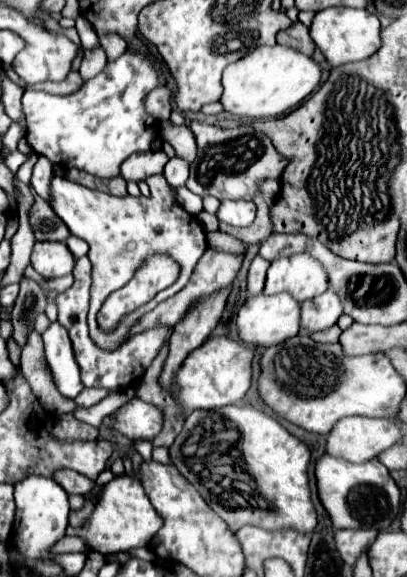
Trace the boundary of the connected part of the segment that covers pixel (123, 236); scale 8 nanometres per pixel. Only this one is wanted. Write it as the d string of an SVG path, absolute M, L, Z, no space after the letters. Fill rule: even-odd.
M153 175L153 177L147 179L147 183L151 187L151 197L131 197L131 195L115 197L115 195L109 195L109 193L73 183L65 177L53 177L53 181L51 181L51 207L53 207L53 211L61 217L61 221L69 227L69 231L75 237L89 243L87 255L93 263L89 333L91 333L91 339L97 345L101 345L101 349L105 349L105 351L119 349L127 341L131 327L145 313L155 309L161 301L173 297L179 289L183 289L189 283L193 269L201 259L201 253L205 253L205 249L207 249L207 233L205 233L203 225L177 203L173 189L165 181L165 175ZM157 251L169 251L171 258L179 261L181 277L177 279L177 283L173 283L173 287L157 293L153 297L153 301L149 301L141 309L133 311L121 323L117 333L101 333L95 317L97 317L97 311L101 309L105 297L111 291L123 287L133 277L137 265L145 257L149 257L151 253L157 253Z

